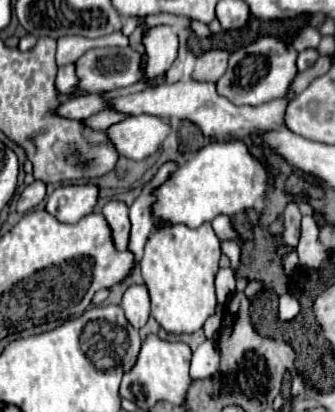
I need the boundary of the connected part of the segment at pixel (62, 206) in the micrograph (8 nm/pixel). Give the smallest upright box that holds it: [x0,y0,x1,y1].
[47,185,97,223]

